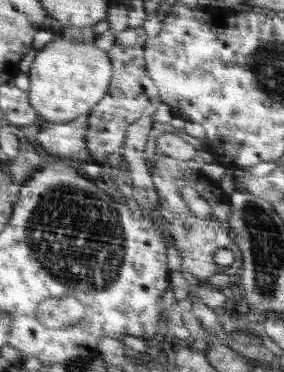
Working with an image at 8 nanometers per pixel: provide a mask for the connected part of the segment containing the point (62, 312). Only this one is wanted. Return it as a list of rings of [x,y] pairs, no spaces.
[[[74,296],[47,298],[39,304],[38,322],[46,328],[74,326],[84,319],[84,305]]]

